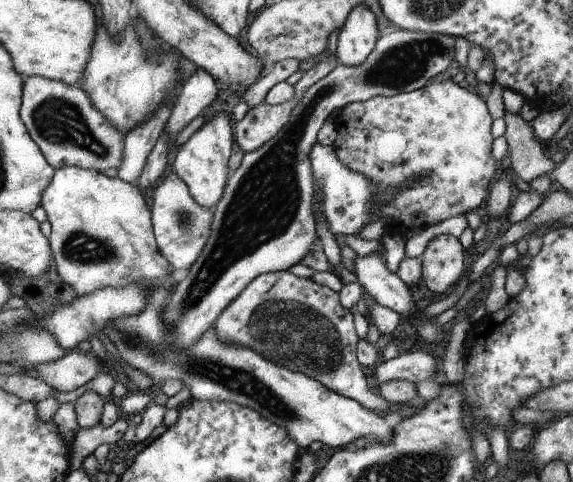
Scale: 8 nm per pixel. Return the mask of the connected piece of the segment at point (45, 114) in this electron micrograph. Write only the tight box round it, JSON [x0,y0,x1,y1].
[20,75,125,173]

